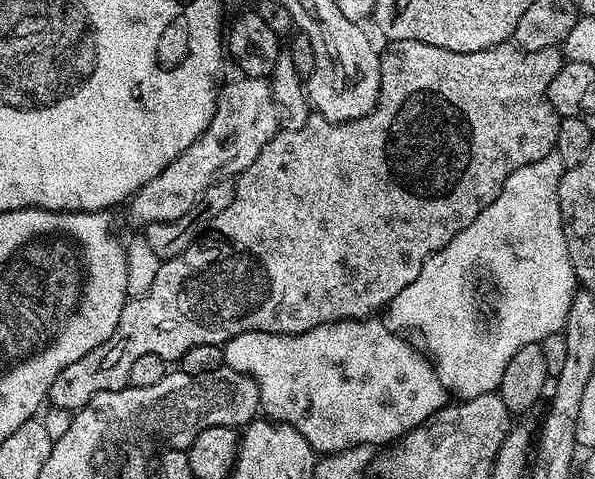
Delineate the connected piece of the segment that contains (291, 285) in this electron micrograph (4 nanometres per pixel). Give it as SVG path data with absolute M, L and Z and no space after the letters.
M394 40L387 47L388 49L383 49L380 57L380 97L376 99L375 110L362 118L351 120L345 124L335 124L326 118L312 114L309 115L306 126L302 126L302 130L290 130L289 132L283 130L277 131L276 137L270 142L266 142L262 154L258 154L258 158L254 158L254 162L250 162L250 166L246 166L246 170L235 177L236 197L234 198L234 202L230 202L230 206L226 206L226 210L222 210L222 214L218 214L218 218L214 218L210 222L211 231L214 230L216 233L213 236L208 236L209 234L201 235L182 254L178 254L174 258L170 258L161 263L158 274L154 274L154 282L150 286L150 290L146 290L146 294L129 299L125 303L124 309L122 310L122 318L118 318L118 326L114 326L114 334L110 334L110 338L106 338L106 342L102 342L102 346L98 346L94 350L90 350L90 354L78 358L78 362L70 362L70 366L66 366L66 370L62 370L62 374L58 374L58 378L54 378L54 382L48 391L47 399L47 403L51 407L61 408L69 414L75 414L81 408L88 405L90 398L94 398L103 392L122 390L128 387L130 365L137 358L142 358L142 354L158 354L158 358L169 362L176 362L179 361L182 354L186 354L186 350L190 350L194 346L206 346L207 344L219 344L222 346L227 340L234 338L238 334L246 334L247 332L273 332L274 334L282 334L283 336L302 334L306 330L314 330L314 326L322 326L323 324L338 322L339 320L363 320L371 317L373 314L379 313L376 312L379 308L380 311L387 309L388 303L398 294L402 294L402 290L406 290L406 286L410 286L410 282L414 282L414 278L418 278L418 274L422 274L422 266L426 261L435 252L441 252L446 246L446 242L450 242L450 238L454 238L462 230L466 230L466 226L470 226L470 222L474 222L474 218L478 218L478 214L482 214L482 210L486 210L486 206L490 206L490 202L494 202L494 198L498 198L498 194L502 190L506 178L510 178L510 174L514 170L518 170L530 162L538 162L542 158L546 158L546 154L554 151L562 117L554 110L554 106L550 106L548 87L550 86L550 78L554 78L554 74L558 74L560 67L566 63L566 57L559 47L524 52L516 47L515 43L509 42L499 44L493 48L474 50L473 52L455 52L454 50L442 50L442 46L430 46L426 42L410 42L409 40Z

